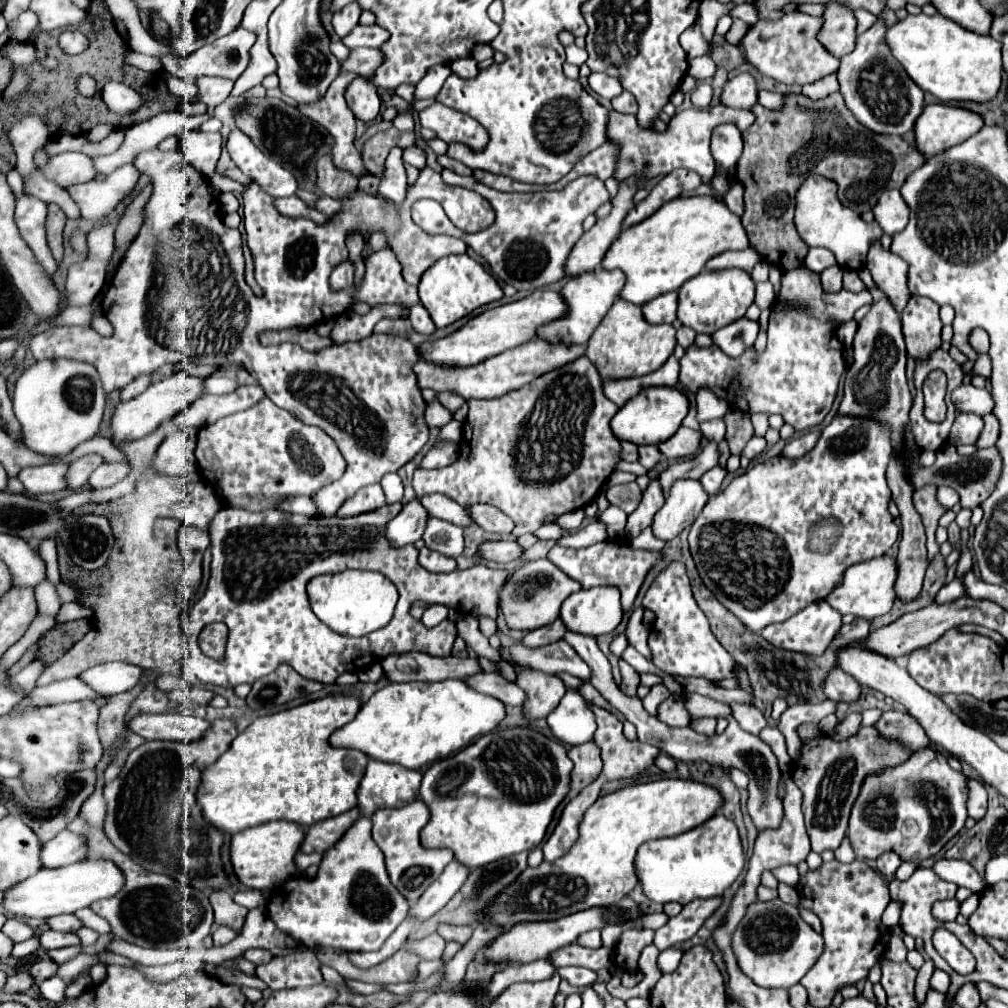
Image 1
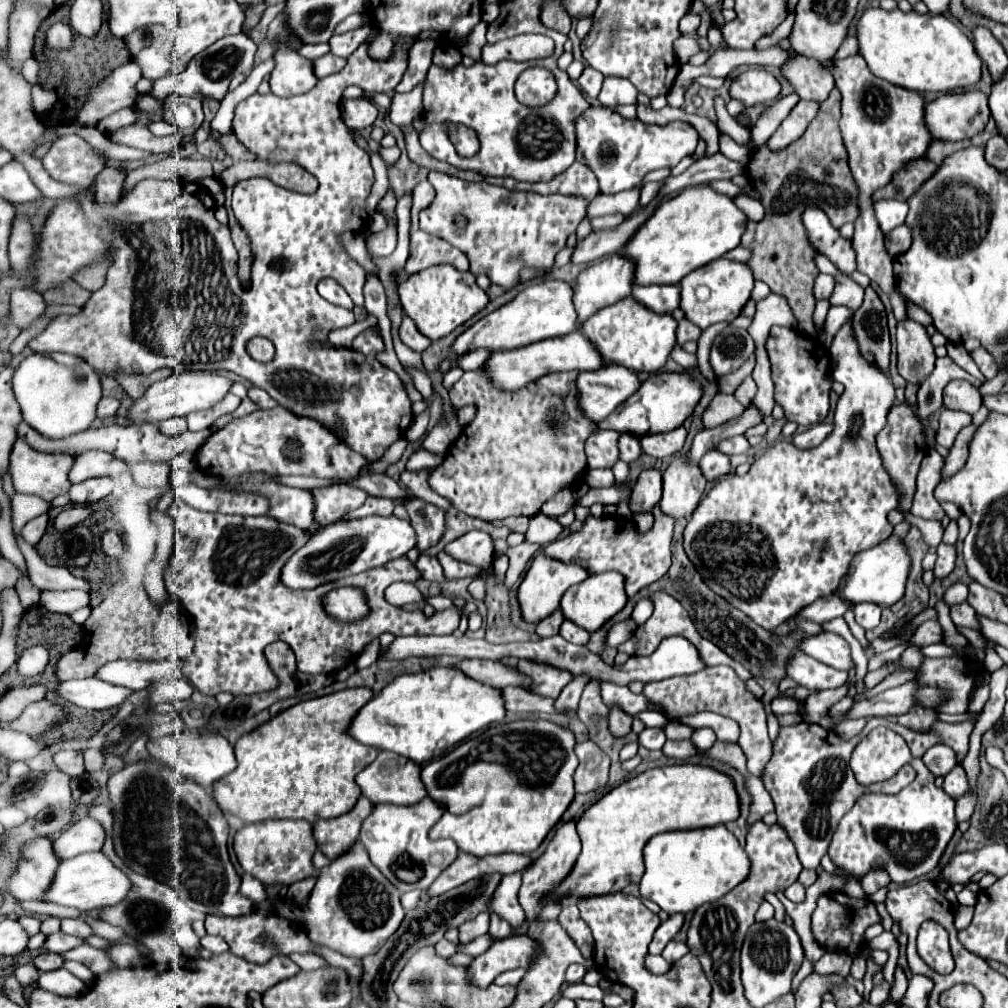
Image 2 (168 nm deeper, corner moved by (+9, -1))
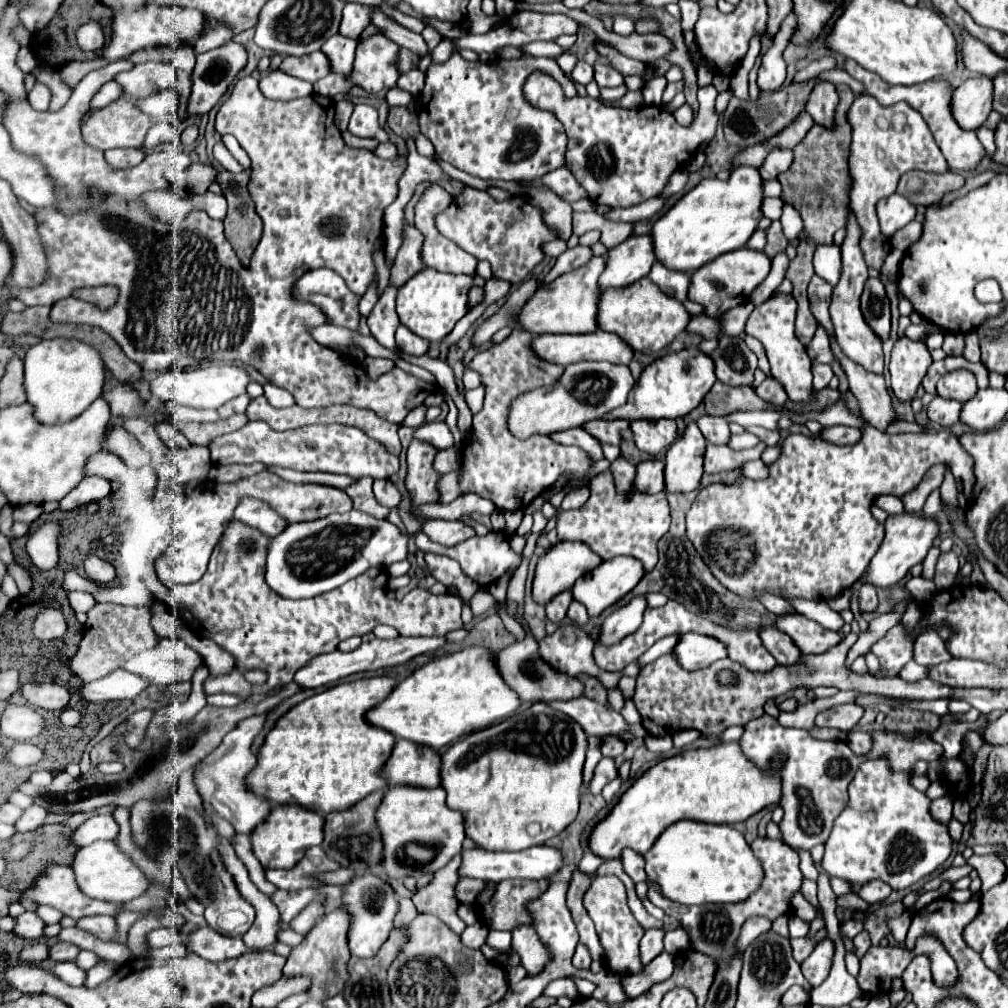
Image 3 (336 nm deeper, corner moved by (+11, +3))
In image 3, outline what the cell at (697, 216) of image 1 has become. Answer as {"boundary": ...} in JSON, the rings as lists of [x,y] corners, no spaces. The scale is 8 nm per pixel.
{"boundary":[[[736,167],[726,181],[702,179],[652,227],[656,259],[674,271],[694,273],[718,255],[748,243],[762,219],[762,177],[756,167]]]}

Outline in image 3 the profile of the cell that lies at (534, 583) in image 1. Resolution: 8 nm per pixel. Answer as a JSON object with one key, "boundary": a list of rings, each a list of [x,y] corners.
{"boundary":[[[558,541],[536,565],[532,595],[536,603],[548,603],[558,593],[572,589],[572,583],[592,571],[602,559],[580,541]]]}

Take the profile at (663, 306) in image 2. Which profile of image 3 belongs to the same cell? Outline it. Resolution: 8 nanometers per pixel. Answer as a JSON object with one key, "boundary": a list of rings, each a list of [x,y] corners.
{"boundary":[[[656,261],[652,265],[652,271],[648,275],[666,295],[678,299],[678,301],[686,301],[688,299],[688,287],[690,287],[690,277],[688,273],[682,271],[672,271],[668,267],[664,267],[660,261]]]}

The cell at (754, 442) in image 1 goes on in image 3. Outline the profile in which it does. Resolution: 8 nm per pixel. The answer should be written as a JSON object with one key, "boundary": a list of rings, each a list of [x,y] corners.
{"boundary":[[[704,415],[704,417],[698,419],[698,427],[700,427],[700,431],[702,431],[702,435],[706,437],[708,443],[726,445],[728,439],[730,439],[730,429],[728,429],[726,417]]]}

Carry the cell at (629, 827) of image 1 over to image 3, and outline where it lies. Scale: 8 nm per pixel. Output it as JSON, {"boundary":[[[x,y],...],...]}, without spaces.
{"boundary":[[[738,741],[730,743],[718,743],[708,749],[692,749],[692,751],[682,751],[670,759],[660,761],[652,769],[648,769],[634,785],[622,795],[618,805],[612,809],[612,813],[596,825],[596,829],[590,835],[590,849],[604,857],[604,859],[616,859],[620,857],[620,851],[624,847],[630,847],[644,855],[656,841],[656,837],[670,827],[672,823],[680,819],[694,819],[694,821],[704,821],[704,823],[738,823],[746,821],[754,813],[762,811],[768,805],[778,805],[782,797],[782,775],[784,767],[784,755],[774,755],[770,763],[770,771],[762,771],[752,763],[740,749]]]}

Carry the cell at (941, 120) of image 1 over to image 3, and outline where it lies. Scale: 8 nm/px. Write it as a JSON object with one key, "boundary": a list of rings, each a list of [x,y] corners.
{"boundary":[[[966,79],[952,95],[952,115],[962,129],[978,129],[992,111],[992,79]]]}

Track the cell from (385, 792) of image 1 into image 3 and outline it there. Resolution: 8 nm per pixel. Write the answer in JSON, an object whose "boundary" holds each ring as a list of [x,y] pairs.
{"boundary":[[[398,739],[382,773],[390,787],[436,787],[440,785],[440,753],[432,751],[432,747],[420,747],[418,743]]]}

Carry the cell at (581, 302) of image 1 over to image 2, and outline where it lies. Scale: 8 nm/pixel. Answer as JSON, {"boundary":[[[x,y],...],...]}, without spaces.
{"boundary":[[[610,255],[598,263],[592,263],[586,267],[574,281],[574,307],[578,313],[578,325],[582,325],[588,317],[592,317],[596,311],[600,311],[606,305],[616,303],[618,299],[624,299],[632,291],[632,277],[634,277],[634,263],[630,259],[620,255]]]}

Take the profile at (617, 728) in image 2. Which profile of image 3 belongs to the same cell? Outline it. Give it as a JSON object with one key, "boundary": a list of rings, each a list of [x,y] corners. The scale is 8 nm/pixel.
{"boundary":[[[606,737],[606,743],[604,743],[604,747],[602,747],[602,757],[612,757],[612,759],[616,759],[616,757],[622,755],[622,753],[624,753],[624,743],[618,741],[618,739],[614,739],[614,737]]]}

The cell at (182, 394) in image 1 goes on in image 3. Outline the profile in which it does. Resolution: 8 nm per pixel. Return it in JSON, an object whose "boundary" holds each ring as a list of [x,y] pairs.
{"boundary":[[[216,365],[208,369],[194,369],[194,371],[170,369],[170,371],[158,373],[158,377],[150,381],[150,387],[160,401],[176,401],[180,405],[196,407],[196,409],[218,409],[230,399],[244,395],[248,383],[250,383],[250,375],[246,369],[238,365]]]}

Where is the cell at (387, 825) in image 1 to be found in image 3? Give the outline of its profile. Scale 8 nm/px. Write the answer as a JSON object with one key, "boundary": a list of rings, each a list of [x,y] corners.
{"boundary":[[[390,787],[376,811],[376,821],[384,839],[384,861],[380,867],[394,879],[402,879],[406,875],[420,877],[442,869],[456,853],[460,853],[466,837],[464,817],[460,811],[446,807],[446,791],[442,787]]]}

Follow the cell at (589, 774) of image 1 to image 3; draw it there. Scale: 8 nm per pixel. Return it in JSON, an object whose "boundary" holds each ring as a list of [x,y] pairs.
{"boundary":[[[604,757],[604,759],[598,763],[596,771],[594,771],[594,779],[592,779],[592,783],[590,783],[590,791],[592,791],[594,795],[600,793],[602,787],[604,787],[606,783],[614,781],[616,777],[618,777],[618,767],[616,767],[614,759],[606,759],[606,757]]]}

